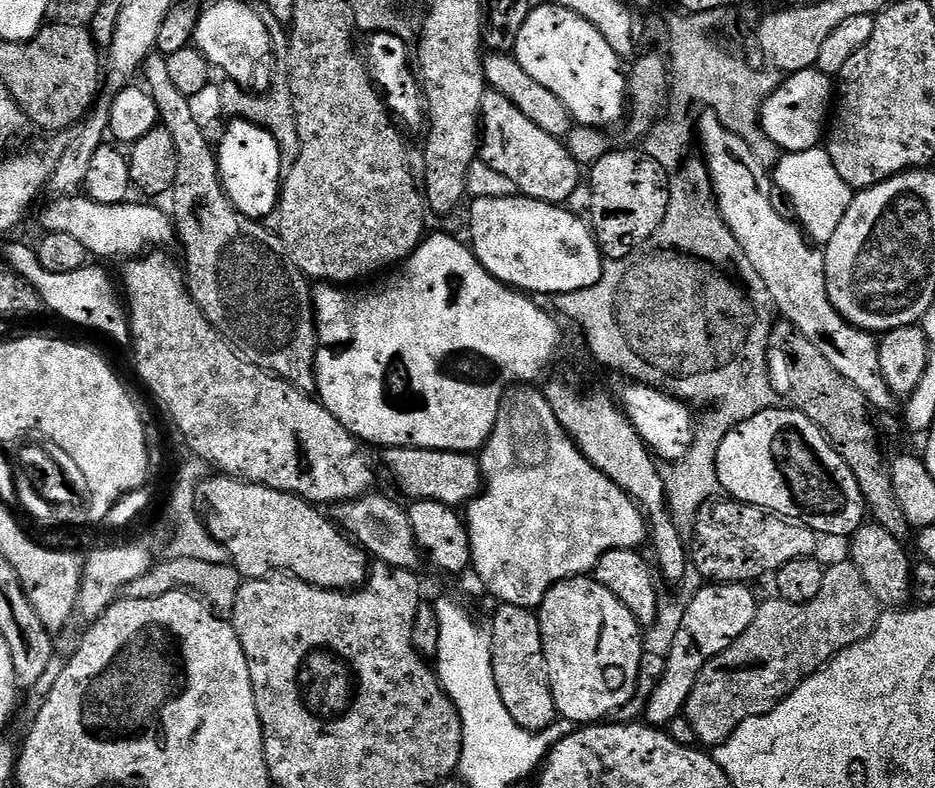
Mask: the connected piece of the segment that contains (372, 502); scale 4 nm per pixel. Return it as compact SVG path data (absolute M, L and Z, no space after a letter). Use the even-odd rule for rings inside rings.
M376 495L360 496L356 500L336 504L335 523L359 544L369 557L375 558L379 563L389 564L395 568L419 569L420 560L422 564L422 553L416 545L407 511L403 507L399 508L390 497Z

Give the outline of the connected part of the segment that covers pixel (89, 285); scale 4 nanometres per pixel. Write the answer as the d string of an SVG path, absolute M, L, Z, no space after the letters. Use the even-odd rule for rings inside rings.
M12 244L8 248L7 267L27 280L36 293L40 295L43 307L49 308L56 316L69 320L72 324L81 324L84 328L93 328L96 332L105 332L116 340L127 341L130 336L128 314L118 288L112 285L112 280L100 268L85 266L70 274L50 274L42 270L35 251L24 244Z

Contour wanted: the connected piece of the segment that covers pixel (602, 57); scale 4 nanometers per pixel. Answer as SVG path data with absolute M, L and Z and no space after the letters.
M544 2L541 8L533 7L529 11L526 22L522 26L522 30L518 30L518 42L514 49L516 61L522 66L522 70L526 70L526 74L530 74L530 78L534 78L534 82L539 82L541 86L546 86L546 90L550 90L550 94L554 94L558 98L558 102L562 102L562 106L566 106L566 110L572 115L573 121L577 125L585 128L603 128L607 129L608 124L616 124L620 119L626 116L626 97L628 95L628 76L626 68L623 68L622 57L614 54L614 50L610 50L610 42L606 42L606 38L602 38L602 34L594 26L590 26L590 22L586 22L586 18L582 18L578 14L574 14L565 8L554 6L551 2Z

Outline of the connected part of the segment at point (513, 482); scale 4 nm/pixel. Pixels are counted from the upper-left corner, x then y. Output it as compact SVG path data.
M517 384L509 387L508 391L504 393L504 397L502 397L498 406L498 414L492 427L492 433L488 435L488 441L479 451L478 461L482 477L482 491L466 506L466 523L468 537L470 538L470 550L472 551L470 568L473 573L476 571L476 576L484 583L485 590L490 595L497 596L496 600L501 604L536 610L542 603L543 596L552 586L560 580L583 577L585 574L591 573L602 554L606 554L615 548L636 550L641 547L640 543L645 543L648 526L644 514L640 510L640 505L635 500L631 500L618 485L610 482L610 478L606 478L606 474L602 474L602 470L595 468L580 453L576 443L566 434L566 430L562 430L558 418L554 418L554 410L550 410L547 395L541 389L539 392L536 386Z

